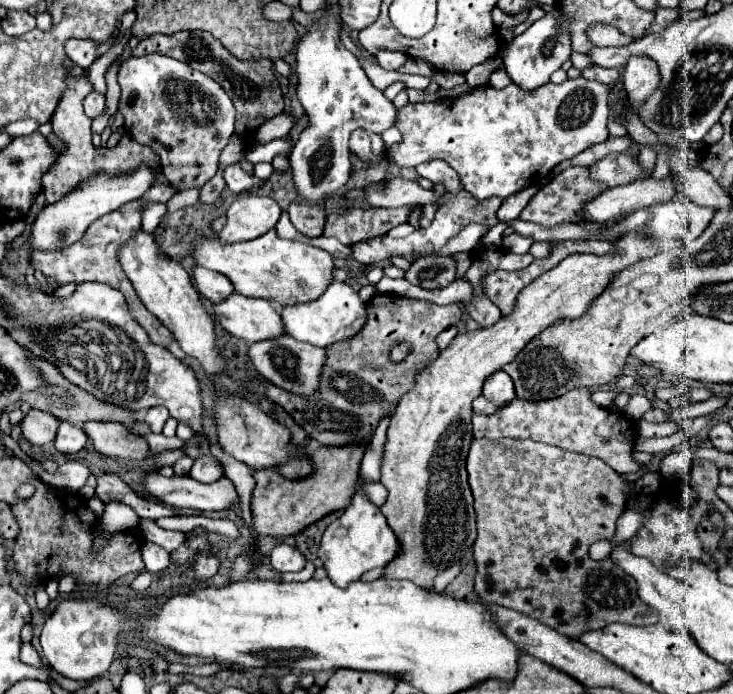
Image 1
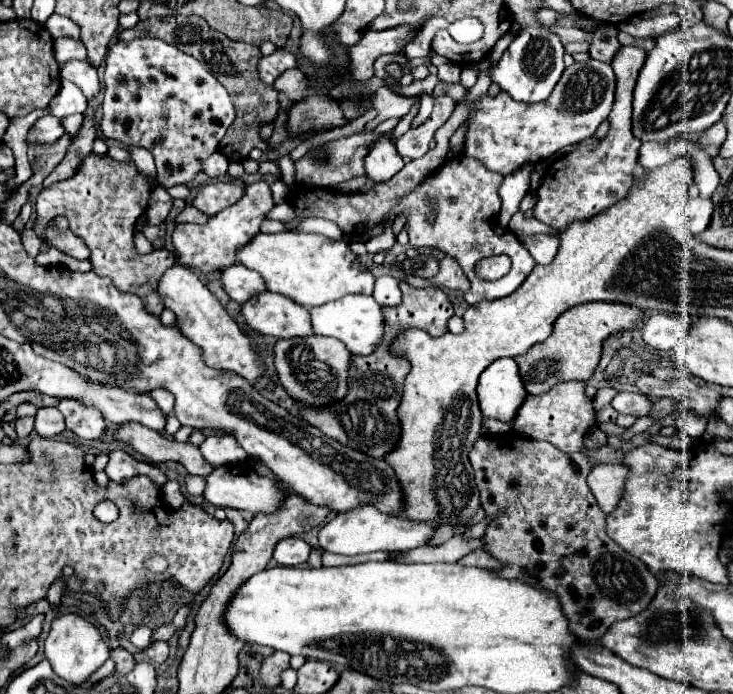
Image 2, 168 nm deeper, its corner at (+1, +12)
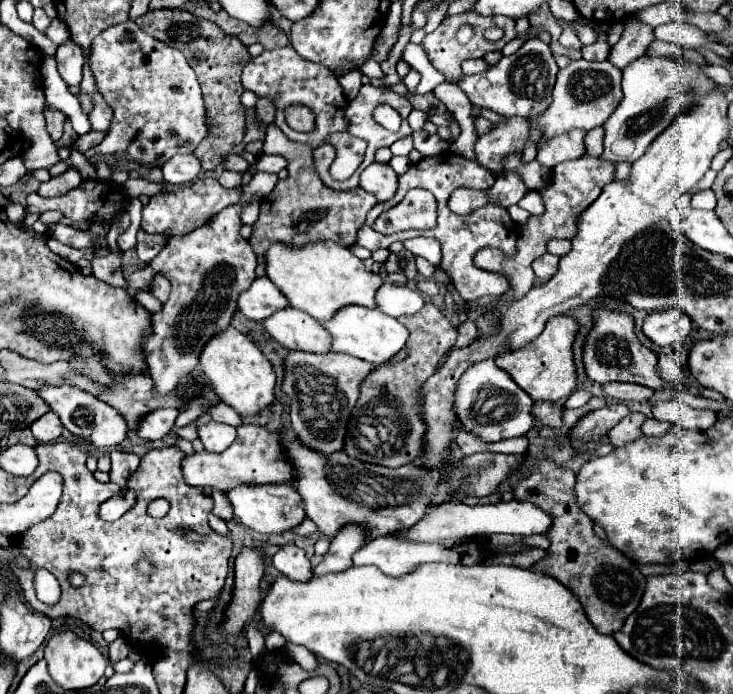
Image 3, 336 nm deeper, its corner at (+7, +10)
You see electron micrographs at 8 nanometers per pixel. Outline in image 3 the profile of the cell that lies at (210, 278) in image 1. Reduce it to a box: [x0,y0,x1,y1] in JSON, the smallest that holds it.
[239,276,287,322]

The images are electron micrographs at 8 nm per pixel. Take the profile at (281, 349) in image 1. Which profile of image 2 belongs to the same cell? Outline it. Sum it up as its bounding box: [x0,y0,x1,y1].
[275,336,351,408]

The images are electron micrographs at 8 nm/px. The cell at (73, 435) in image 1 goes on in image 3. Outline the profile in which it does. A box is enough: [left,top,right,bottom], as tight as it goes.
[37,386,127,448]

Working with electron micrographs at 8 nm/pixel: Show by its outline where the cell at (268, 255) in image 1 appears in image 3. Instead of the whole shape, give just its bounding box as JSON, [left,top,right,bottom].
[265,240,383,322]

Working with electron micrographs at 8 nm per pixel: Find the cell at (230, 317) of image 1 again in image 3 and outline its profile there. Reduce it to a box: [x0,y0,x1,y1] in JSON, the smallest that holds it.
[261,306,331,354]

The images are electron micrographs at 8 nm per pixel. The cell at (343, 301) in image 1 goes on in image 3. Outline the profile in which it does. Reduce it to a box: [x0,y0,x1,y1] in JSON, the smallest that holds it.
[323,306,407,364]

